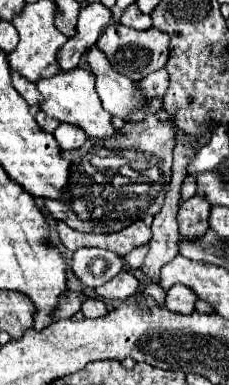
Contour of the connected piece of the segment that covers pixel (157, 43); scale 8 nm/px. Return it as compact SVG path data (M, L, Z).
M112 23L108 25L98 43L96 43L104 53L106 57L110 57L110 63L114 65L114 69L118 69L120 73L128 75L132 81L140 81L144 79L148 73L156 71L156 69L162 69L168 61L168 53L170 53L170 37L158 29L146 29L146 31L136 31L136 29L130 29L130 27L124 27L120 23Z

